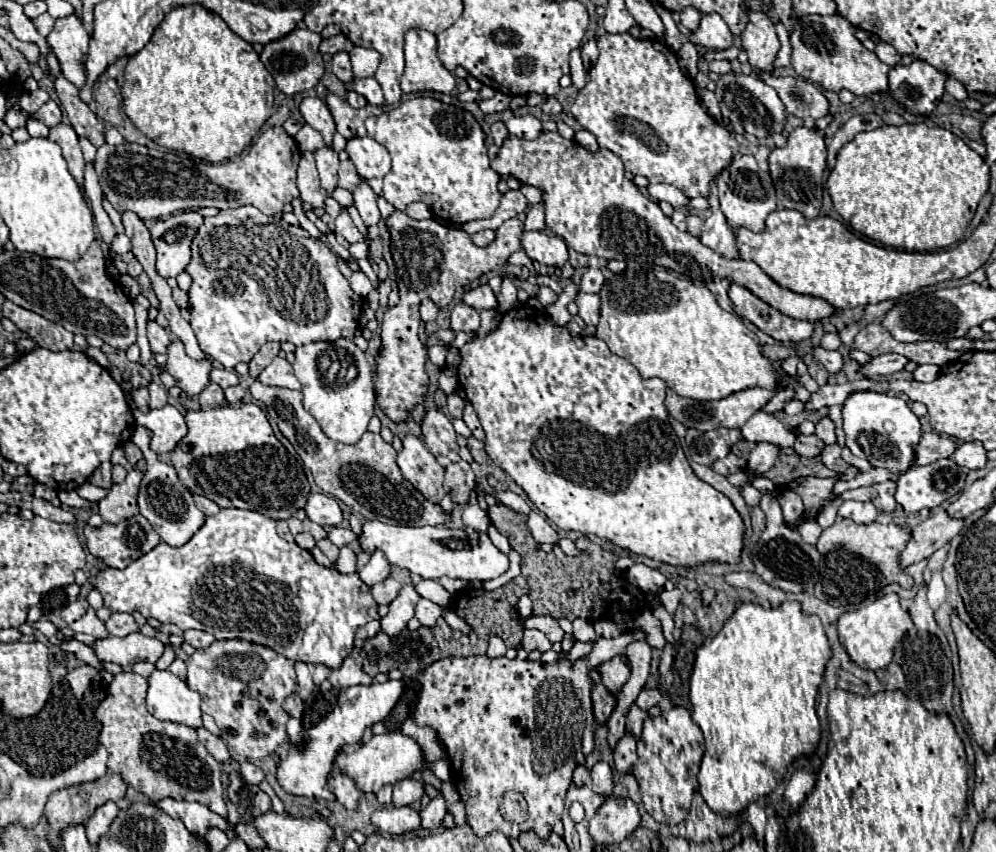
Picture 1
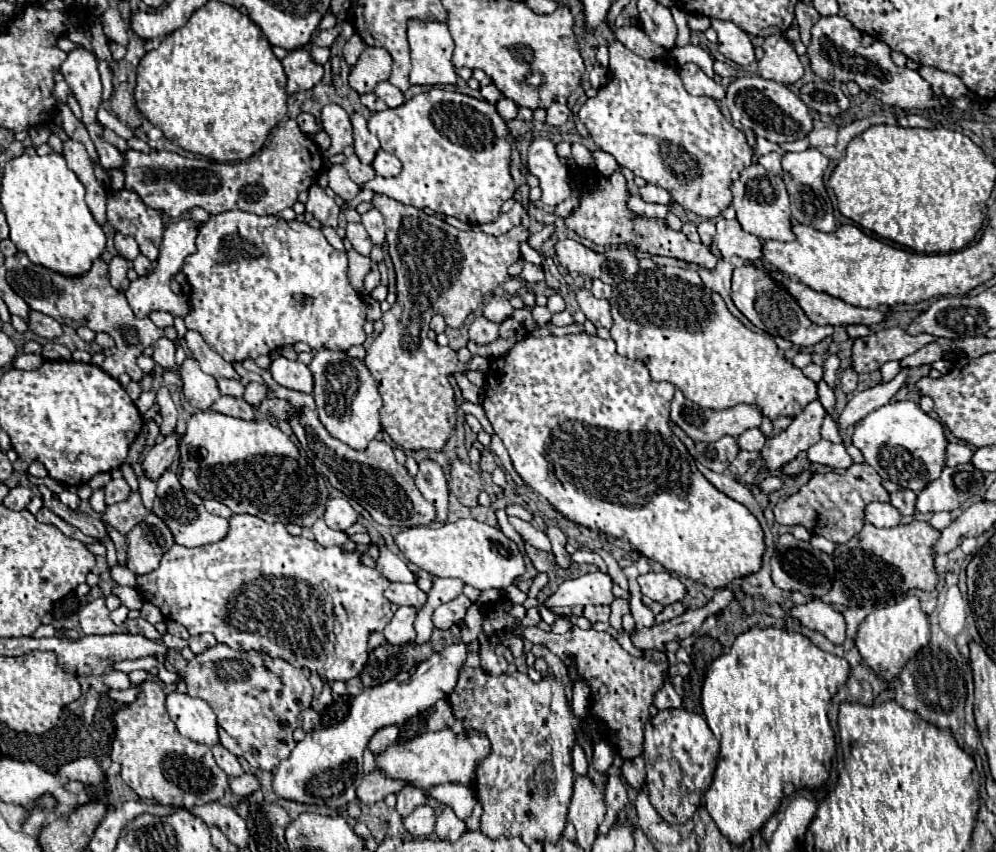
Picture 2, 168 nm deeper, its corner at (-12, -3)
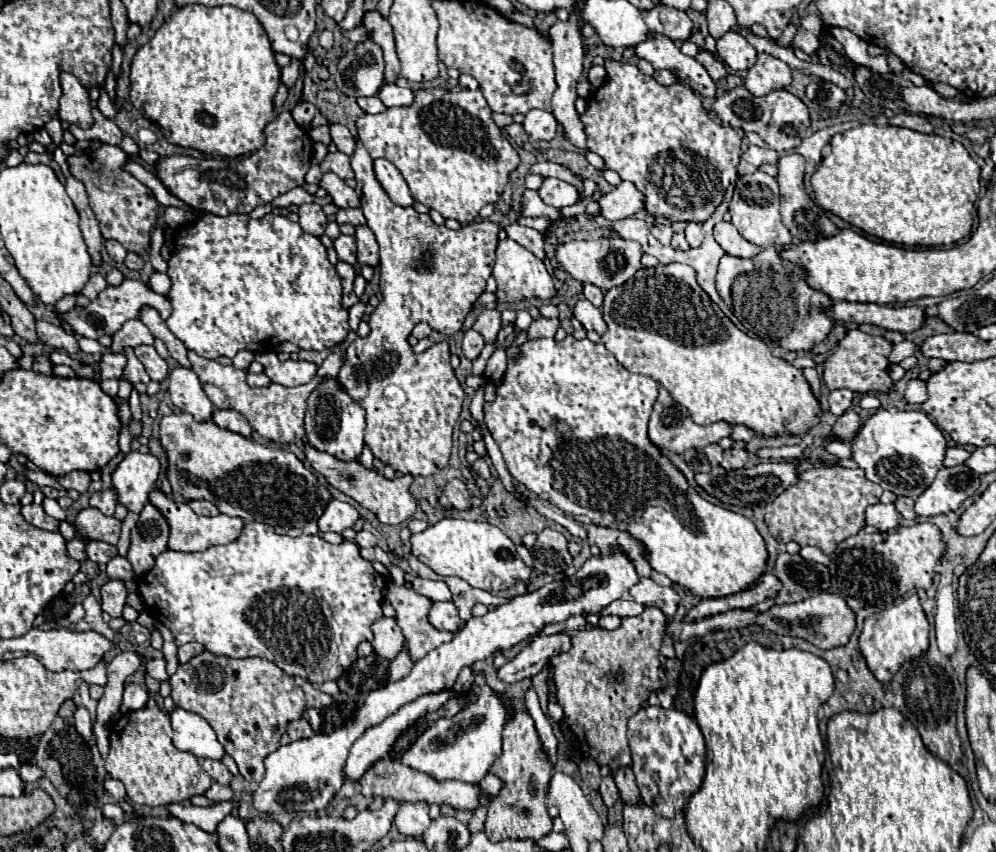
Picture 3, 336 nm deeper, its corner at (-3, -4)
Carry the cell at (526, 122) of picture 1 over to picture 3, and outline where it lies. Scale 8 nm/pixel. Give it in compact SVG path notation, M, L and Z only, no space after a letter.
M544 178L542 186L540 186L540 198L554 206L554 208L562 208L562 206L570 206L578 200L578 192L574 186L570 186L568 182L562 182L558 178Z

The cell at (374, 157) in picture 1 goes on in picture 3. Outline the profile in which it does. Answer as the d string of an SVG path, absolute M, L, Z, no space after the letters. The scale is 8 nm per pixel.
M384 158L374 160L374 174L376 174L376 180L382 184L382 188L388 192L388 196L398 206L412 206L414 204L402 174L396 170L396 166L392 162L388 162Z

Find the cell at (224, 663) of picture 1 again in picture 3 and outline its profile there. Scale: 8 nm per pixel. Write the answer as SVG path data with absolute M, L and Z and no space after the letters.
M204 650L200 656L188 660L188 664L180 664L176 674L170 676L172 698L174 704L200 714L216 732L220 744L224 746L226 754L234 758L238 764L240 774L248 782L260 782L264 778L264 758L280 748L280 736L286 732L292 720L298 720L306 708L306 698L302 688L294 682L294 678L282 672L276 664L268 662L266 658L228 658L216 656Z

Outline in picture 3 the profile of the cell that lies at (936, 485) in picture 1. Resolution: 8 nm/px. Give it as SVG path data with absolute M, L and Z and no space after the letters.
M968 466L938 470L934 482L916 498L918 516L938 516L956 510L980 486L980 476Z

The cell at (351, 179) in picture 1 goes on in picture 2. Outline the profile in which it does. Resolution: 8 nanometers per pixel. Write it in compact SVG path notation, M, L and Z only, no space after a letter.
M357 155L347 157L347 159L343 161L343 167L347 169L349 177L351 177L357 185L363 185L365 181L369 181L369 179L375 177L375 171L373 171L371 167L365 167L365 165L357 159Z

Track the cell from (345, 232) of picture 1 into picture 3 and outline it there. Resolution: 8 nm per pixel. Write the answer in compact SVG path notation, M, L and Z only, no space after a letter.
M340 234L336 240L334 240L334 248L338 252L338 258L348 262L348 264L356 264L356 238L354 236L346 236L346 234Z

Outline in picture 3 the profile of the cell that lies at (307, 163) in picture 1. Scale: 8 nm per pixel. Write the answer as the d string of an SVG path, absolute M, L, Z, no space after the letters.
M316 202L302 204L298 208L298 216L300 216L300 226L302 226L304 232L314 234L314 236L322 236L324 234L328 220L326 220L326 214L324 214L320 204L316 204Z

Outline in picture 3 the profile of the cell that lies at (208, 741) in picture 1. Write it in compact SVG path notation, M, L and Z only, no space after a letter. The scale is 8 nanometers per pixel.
M202 760L202 768L210 774L210 778L218 784L230 784L232 774L228 772L228 768L220 762L220 760Z

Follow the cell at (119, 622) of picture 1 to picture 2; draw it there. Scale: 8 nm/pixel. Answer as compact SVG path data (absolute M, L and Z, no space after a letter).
M131 619L131 621L125 621L127 623L127 629L129 629L129 633L133 633L133 635L143 635L143 637L147 637L147 639L151 639L151 641L159 641L161 639L161 635L157 633L157 629L149 623L149 621L145 621L145 619Z

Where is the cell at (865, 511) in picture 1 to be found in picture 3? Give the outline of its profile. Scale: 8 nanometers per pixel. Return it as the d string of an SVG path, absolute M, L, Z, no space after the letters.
M872 504L866 508L866 524L878 530L892 530L898 526L900 514L896 512L894 504Z

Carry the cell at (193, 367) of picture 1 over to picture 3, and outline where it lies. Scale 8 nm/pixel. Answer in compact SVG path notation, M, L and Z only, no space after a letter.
M176 366L168 378L168 392L170 392L170 400L176 408L192 414L198 422L210 420L214 406L208 400L208 396L204 394L202 384L200 384L196 372L192 372L192 368Z

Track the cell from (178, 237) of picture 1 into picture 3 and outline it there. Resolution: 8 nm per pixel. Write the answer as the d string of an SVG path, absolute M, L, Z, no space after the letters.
M124 280L120 286L110 286L104 292L100 292L98 298L92 300L86 308L72 308L64 316L66 316L66 320L70 322L70 326L74 328L76 334L86 336L86 338L100 338L102 334L112 336L114 332L118 332L126 320L138 318L140 310L146 308L146 306L156 308L164 320L172 314L172 304L170 304L170 300L166 296L156 294L146 282Z

